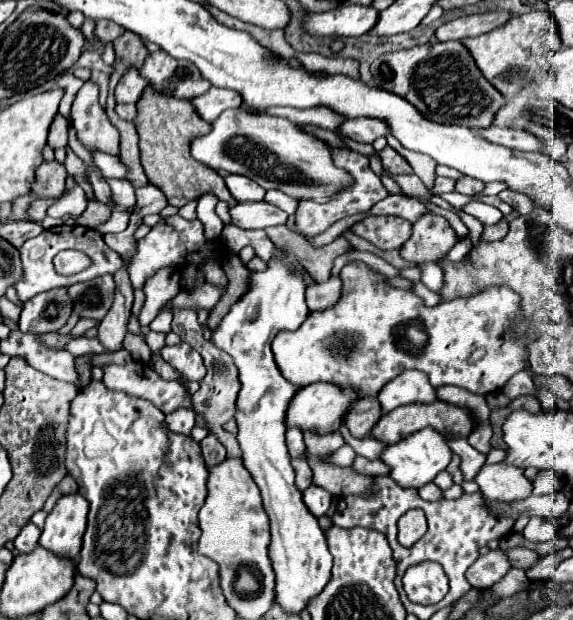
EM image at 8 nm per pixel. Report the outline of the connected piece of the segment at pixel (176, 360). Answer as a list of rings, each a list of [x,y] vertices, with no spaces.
[[[179,343],[175,347],[163,347],[161,357],[189,381],[201,381],[205,375],[201,355],[187,343]]]

